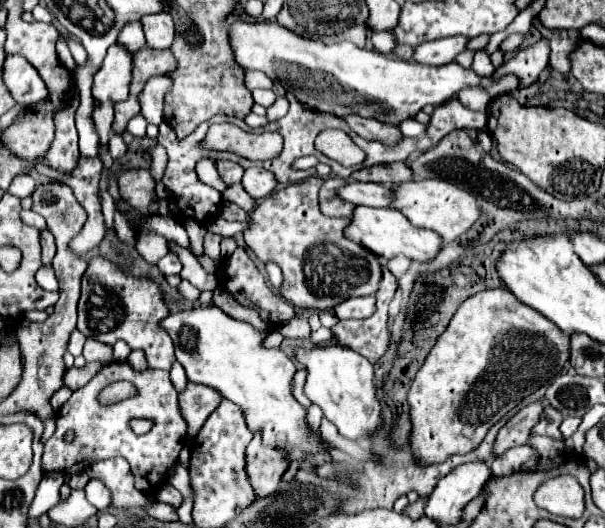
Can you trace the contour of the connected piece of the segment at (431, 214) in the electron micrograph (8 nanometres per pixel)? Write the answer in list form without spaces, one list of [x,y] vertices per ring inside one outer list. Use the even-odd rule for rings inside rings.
[[[411,180],[395,186],[395,204],[391,204],[391,208],[403,210],[403,214],[407,214],[415,226],[435,230],[443,236],[445,242],[451,242],[465,234],[481,216],[481,208],[475,204],[473,194],[443,180]]]

